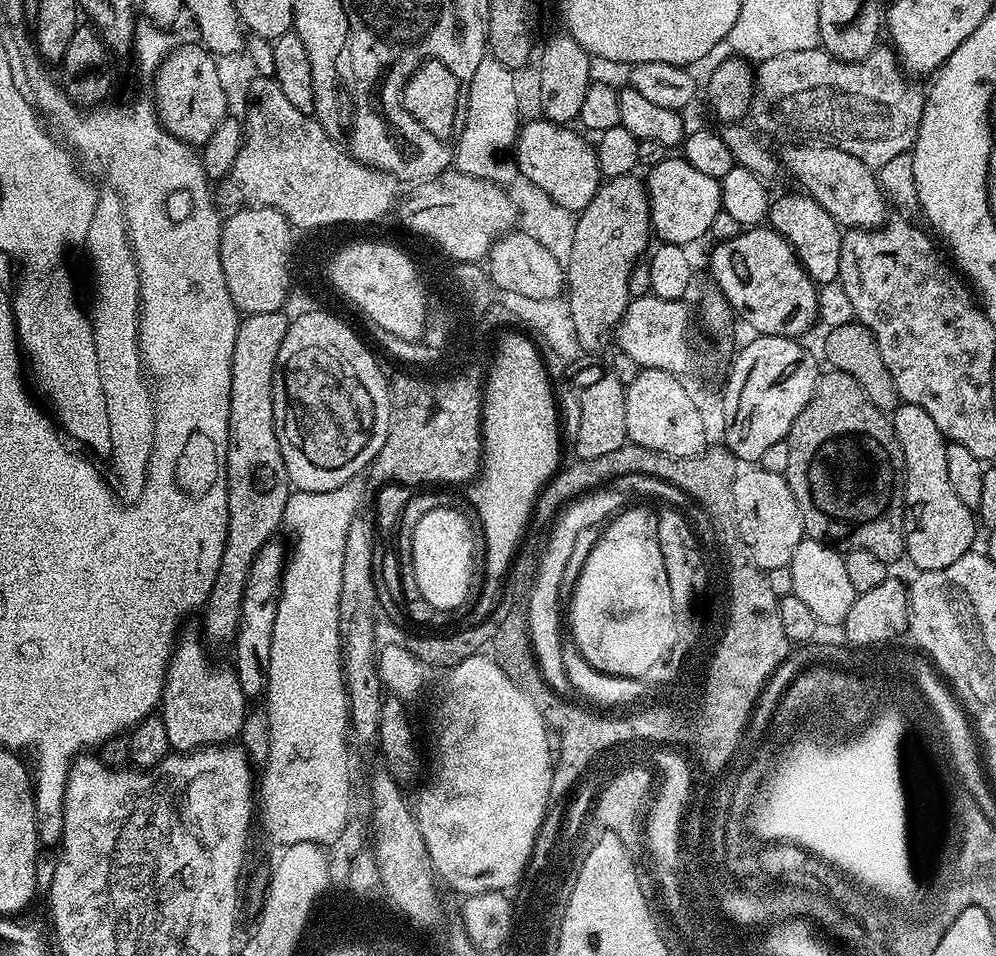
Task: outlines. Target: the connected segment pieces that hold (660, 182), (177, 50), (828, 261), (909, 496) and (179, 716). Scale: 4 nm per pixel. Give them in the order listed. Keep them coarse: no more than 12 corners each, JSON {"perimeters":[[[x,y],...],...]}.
{"perimeters":[[[683,158],[647,169],[652,230],[692,246],[722,209],[720,182]],[[177,43],[156,67],[160,125],[203,146],[228,115],[216,56]],[[780,196],[767,223],[817,286],[840,279],[844,232],[813,196]],[[922,406],[890,416],[904,452],[904,550],[920,572],[973,551],[978,520]],[[203,643],[172,649],[158,714],[176,754],[233,743],[250,711]]]}

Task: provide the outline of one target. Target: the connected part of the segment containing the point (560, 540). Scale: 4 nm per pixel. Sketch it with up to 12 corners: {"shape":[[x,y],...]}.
{"shape":[[577,496],[559,513],[530,585],[528,632],[548,680],[568,692],[556,644],[556,589],[572,540],[620,504]]}

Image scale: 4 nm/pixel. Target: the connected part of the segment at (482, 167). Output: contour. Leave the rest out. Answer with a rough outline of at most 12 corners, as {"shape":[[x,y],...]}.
{"shape":[[490,54],[466,85],[455,171],[518,180],[513,69]]}

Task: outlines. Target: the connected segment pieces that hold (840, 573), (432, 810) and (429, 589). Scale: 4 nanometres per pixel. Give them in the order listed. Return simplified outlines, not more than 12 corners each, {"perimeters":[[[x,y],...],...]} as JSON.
{"perimeters":[[[805,538],[788,569],[822,626],[843,625],[858,595],[835,548]],[[491,655],[451,669],[414,800],[465,897],[519,885],[550,729]],[[456,508],[410,528],[420,600],[448,612],[472,592],[478,544]]]}

